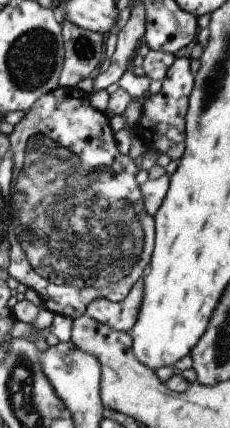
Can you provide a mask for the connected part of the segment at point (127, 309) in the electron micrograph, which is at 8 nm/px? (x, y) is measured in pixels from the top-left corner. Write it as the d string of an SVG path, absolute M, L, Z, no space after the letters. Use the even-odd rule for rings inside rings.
M140 277L128 296L120 302L105 298L94 299L86 307L86 314L113 331L129 332L135 325L144 298L144 277Z

